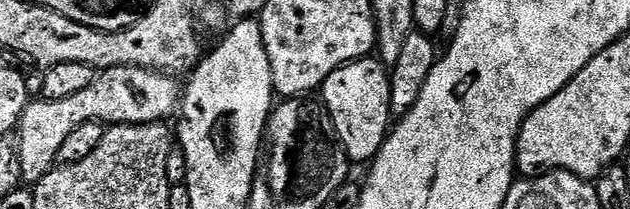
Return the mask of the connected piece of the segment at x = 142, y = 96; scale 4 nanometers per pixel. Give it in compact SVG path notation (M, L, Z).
M118 66L117 68L103 69L103 71L101 71L99 73L99 75L97 75L96 81L93 82L93 84L91 84L90 86L86 86L86 90L80 91L79 94L73 94L73 96L71 96L70 98L62 98L61 100L45 100L43 98L33 99L31 101L31 103L29 103L28 107L24 109L24 113L20 116L20 122L18 125L18 133L20 132L20 136L18 135L18 147L20 149L20 175L21 175L21 177L23 177L23 179L25 181L27 181L27 183L29 180L29 182L30 182L29 185L35 186L35 185L39 184L40 180L43 178L43 176L45 176L46 173L52 171L54 165L57 163L56 155L58 154L58 150L62 150L62 142L66 142L66 137L68 137L68 135L70 135L75 128L77 128L78 126L82 126L82 122L94 122L96 120L96 121L98 121L98 123L105 125L105 126L115 126L118 124L158 124L158 123L167 121L169 119L167 116L175 117L177 115L178 109L180 107L180 101L182 99L182 84L181 84L181 81L178 82L176 80L179 80L179 79L177 79L177 77L175 75L172 75L172 74L169 74L166 72L155 72L154 70L150 70L149 68L135 68L134 66Z

